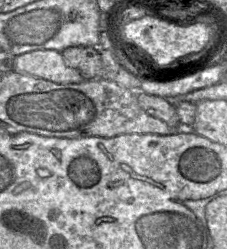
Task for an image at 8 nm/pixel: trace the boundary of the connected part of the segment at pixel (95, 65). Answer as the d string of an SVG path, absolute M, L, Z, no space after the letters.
M73 46L61 52L66 64L80 72L84 80L105 78L98 47Z

